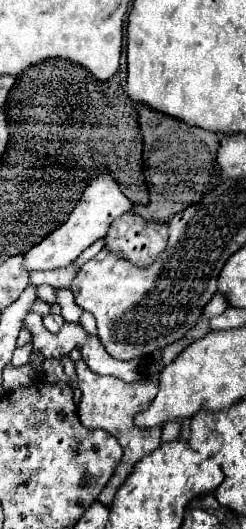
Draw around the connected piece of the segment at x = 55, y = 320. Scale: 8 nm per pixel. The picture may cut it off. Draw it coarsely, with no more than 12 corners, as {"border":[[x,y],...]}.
{"border":[[48,313],[42,321],[52,333],[64,325],[62,315]]}

